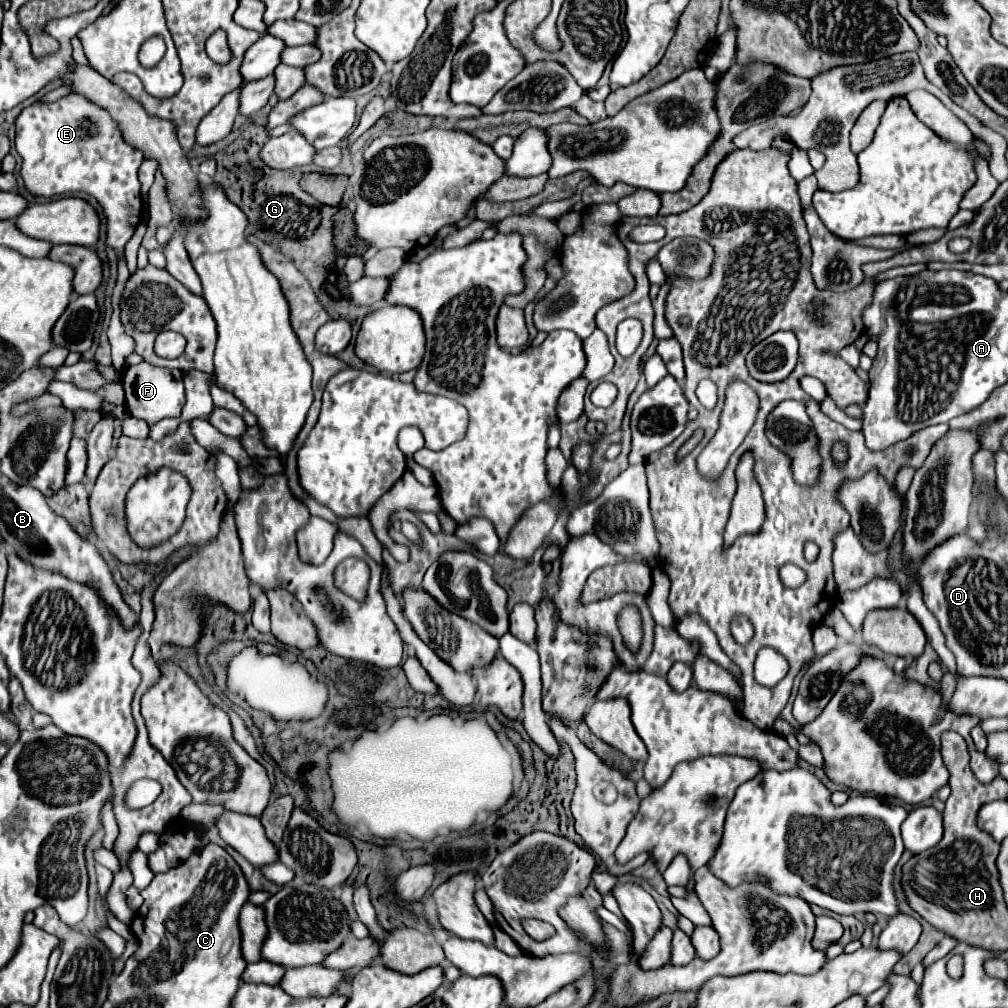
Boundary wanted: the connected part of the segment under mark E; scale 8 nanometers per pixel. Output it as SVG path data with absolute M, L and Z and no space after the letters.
M68 95L52 103L34 101L32 105L24 107L16 119L16 151L22 157L20 175L24 185L30 193L42 197L54 195L74 195L74 193L90 193L100 201L108 219L108 247L116 249L124 259L124 245L134 235L134 229L142 221L142 195L140 195L140 181L138 169L146 159L144 153L132 149L120 129L116 129L116 121L108 117L108 111L100 109L100 105L92 105L92 101L80 95Z

